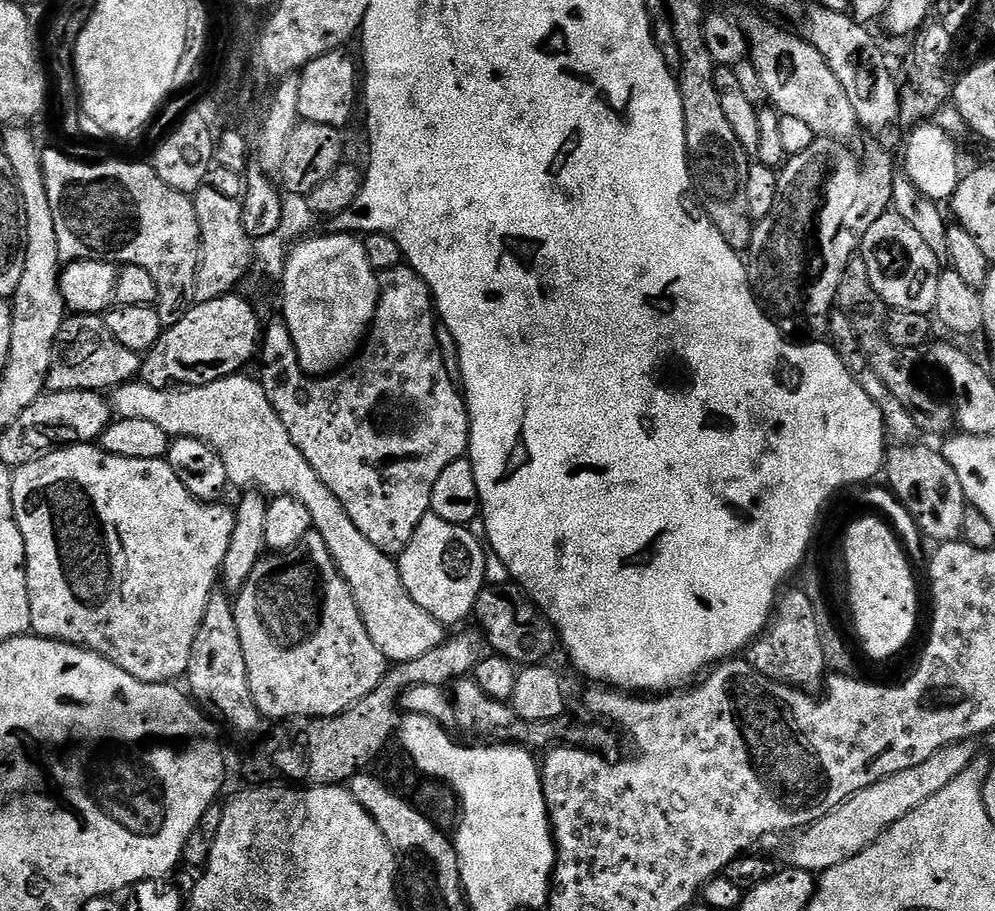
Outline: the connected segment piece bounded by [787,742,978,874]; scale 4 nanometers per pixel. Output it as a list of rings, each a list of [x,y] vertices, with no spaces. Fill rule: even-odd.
[[[972,742],[951,744],[926,758],[926,762],[910,766],[910,770],[898,770],[898,774],[890,774],[890,778],[882,778],[874,782],[874,786],[858,790],[858,794],[842,802],[842,806],[791,837],[793,840],[788,848],[787,863],[793,868],[819,874],[838,866],[838,862],[846,862],[846,858],[854,858],[854,854],[862,854],[862,850],[866,850],[866,846],[873,844],[884,831],[894,826],[894,822],[902,822],[910,810],[918,810],[922,802],[934,798],[938,790],[946,790],[946,786],[950,786],[958,774],[965,772],[978,755],[974,745]]]

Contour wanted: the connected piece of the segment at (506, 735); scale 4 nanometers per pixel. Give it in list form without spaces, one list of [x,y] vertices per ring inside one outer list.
[[[472,678],[456,681],[452,688],[452,701],[456,715],[455,723],[459,727],[488,736],[484,738],[491,738],[499,743],[516,743],[532,752],[537,751],[538,747],[548,750],[557,744],[563,744],[596,751],[604,756],[614,755],[612,753],[618,748],[619,735],[609,725],[594,720],[568,722],[568,718],[564,716],[553,721],[530,722],[522,719],[507,701],[490,698]]]

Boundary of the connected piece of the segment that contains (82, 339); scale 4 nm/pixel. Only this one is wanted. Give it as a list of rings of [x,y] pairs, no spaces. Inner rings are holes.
[[[72,314],[64,319],[58,330],[46,388],[49,392],[82,390],[103,393],[135,381],[140,375],[141,359],[141,353],[126,350],[126,346],[122,346],[122,342],[110,334],[100,316]]]

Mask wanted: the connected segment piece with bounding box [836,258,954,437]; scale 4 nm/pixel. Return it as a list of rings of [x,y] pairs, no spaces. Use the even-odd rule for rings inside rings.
[[[853,258],[846,266],[846,270],[842,274],[842,282],[838,286],[836,304],[844,312],[846,318],[850,320],[854,334],[857,335],[858,342],[861,343],[861,348],[865,352],[868,366],[878,376],[879,381],[906,406],[906,410],[913,416],[914,422],[917,423],[921,431],[924,434],[933,432],[936,436],[941,435],[940,437],[951,433],[954,428],[953,409],[949,405],[947,408],[938,397],[931,396],[916,381],[917,353],[894,346],[890,342],[888,337],[890,309],[878,294],[878,290],[874,290],[874,282],[870,282],[870,273],[866,270],[866,262],[863,258]]]

